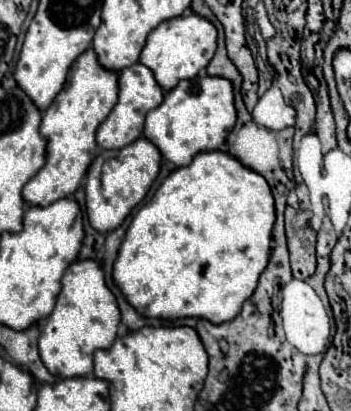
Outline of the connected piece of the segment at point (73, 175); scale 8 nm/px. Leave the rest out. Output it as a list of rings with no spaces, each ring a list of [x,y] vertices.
[[[92,49],[84,51],[72,63],[62,91],[42,113],[40,135],[46,139],[46,163],[22,189],[22,199],[28,205],[46,207],[58,199],[70,197],[80,187],[88,165],[98,153],[96,129],[116,105],[116,79],[118,73],[104,69]]]

